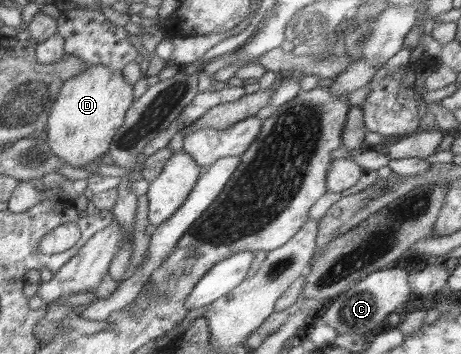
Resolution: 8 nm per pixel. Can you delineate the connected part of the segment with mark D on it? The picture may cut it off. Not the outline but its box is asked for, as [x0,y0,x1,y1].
[43,65,132,168]

